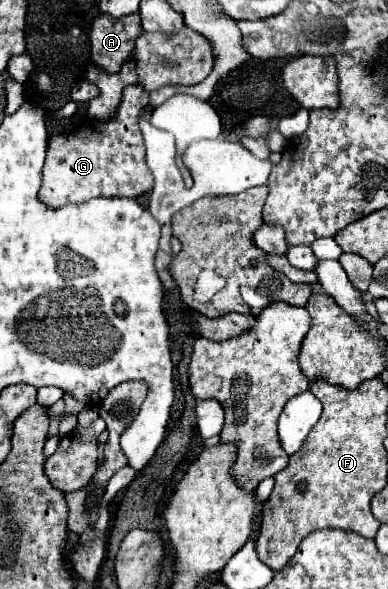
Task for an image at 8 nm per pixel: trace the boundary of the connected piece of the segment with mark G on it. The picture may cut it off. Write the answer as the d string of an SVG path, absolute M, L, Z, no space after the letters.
M128 85L112 119L94 119L80 137L56 133L48 145L38 193L40 201L48 207L62 207L66 203L82 203L94 197L138 197L150 191L154 177L146 167L146 149L138 129L138 115L146 105L148 93L140 85Z

